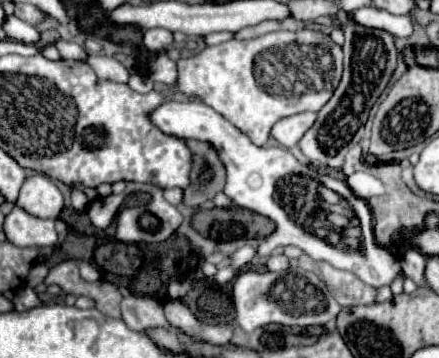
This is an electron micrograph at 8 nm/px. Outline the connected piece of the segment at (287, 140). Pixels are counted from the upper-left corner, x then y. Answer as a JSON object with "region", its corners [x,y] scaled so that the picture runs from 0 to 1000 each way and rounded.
{"region":[[[688,313],[642,330],[638,341],[629,341],[629,352],[620,352],[620,385],[647,413],[665,413],[679,402],[692,369],[715,346],[715,335],[720,335],[715,313]]]}

